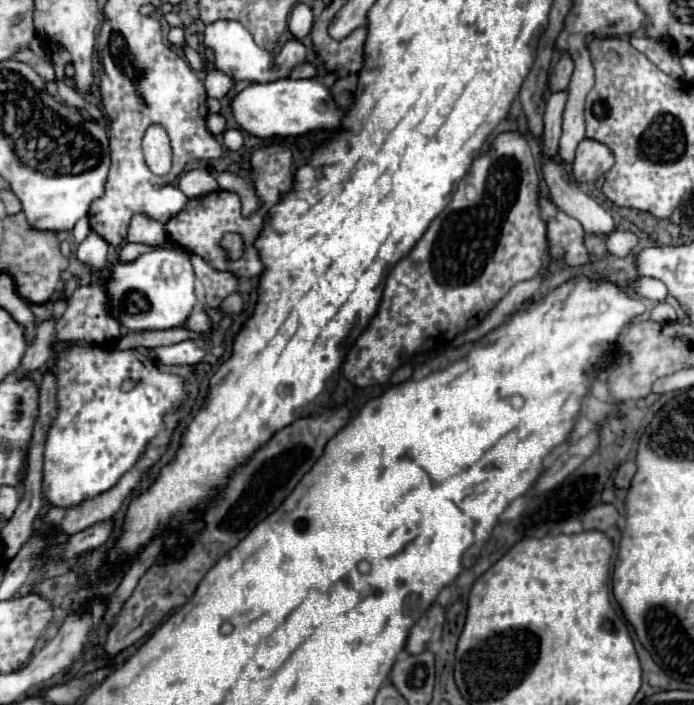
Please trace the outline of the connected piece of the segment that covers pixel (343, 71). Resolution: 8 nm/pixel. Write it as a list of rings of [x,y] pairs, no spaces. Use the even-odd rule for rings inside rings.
[[[331,2],[315,20],[311,30],[311,40],[315,52],[321,56],[323,68],[327,72],[333,72],[337,76],[349,76],[359,72],[361,58],[363,58],[363,42],[365,42],[365,28],[357,28],[353,34],[349,34],[343,40],[333,40],[327,34],[329,18],[335,14],[335,4]],[[355,54],[357,54],[357,66],[355,66]]]

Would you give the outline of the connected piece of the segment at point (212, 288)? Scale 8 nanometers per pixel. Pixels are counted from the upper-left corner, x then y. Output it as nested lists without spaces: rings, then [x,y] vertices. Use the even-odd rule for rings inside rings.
[[[195,254],[191,256],[191,264],[195,270],[195,276],[203,282],[207,290],[207,306],[217,308],[225,296],[235,292],[237,278],[233,278],[233,274],[213,270],[203,258],[197,258]]]

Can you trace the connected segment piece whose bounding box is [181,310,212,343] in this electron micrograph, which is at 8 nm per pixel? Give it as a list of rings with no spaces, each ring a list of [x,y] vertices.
[[[193,310],[193,314],[185,320],[181,328],[193,330],[193,332],[202,332],[206,336],[206,342],[209,343],[212,338],[212,323],[209,322],[209,316],[201,310]]]

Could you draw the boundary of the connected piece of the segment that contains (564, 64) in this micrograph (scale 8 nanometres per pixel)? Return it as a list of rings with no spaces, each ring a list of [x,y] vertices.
[[[567,50],[561,52],[555,68],[553,68],[553,74],[551,74],[551,90],[565,90],[569,86],[569,78],[573,74],[573,58]]]

